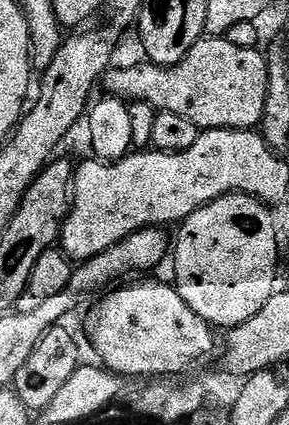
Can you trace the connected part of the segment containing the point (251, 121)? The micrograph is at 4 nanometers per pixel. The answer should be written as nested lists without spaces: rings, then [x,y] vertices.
[[[202,38],[180,64],[163,68],[151,62],[129,68],[109,67],[102,77],[103,91],[125,102],[141,100],[157,112],[182,114],[202,130],[255,129],[264,117],[268,90],[268,62],[263,51],[234,46],[226,38]]]

